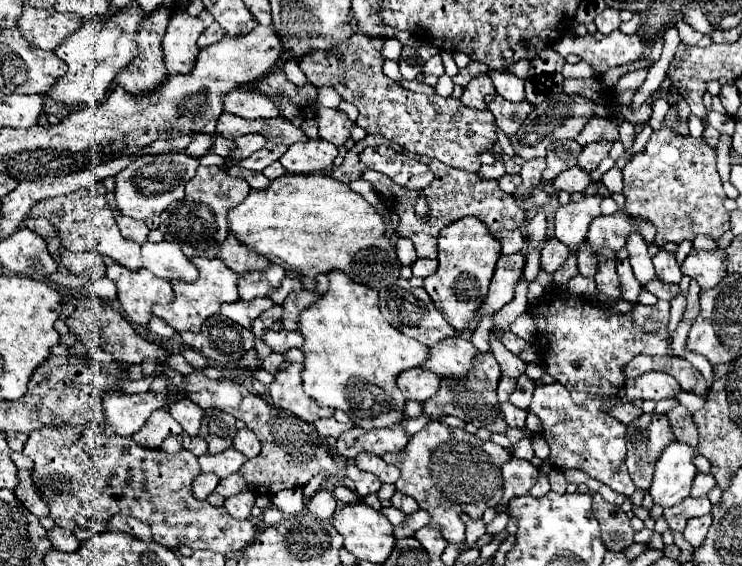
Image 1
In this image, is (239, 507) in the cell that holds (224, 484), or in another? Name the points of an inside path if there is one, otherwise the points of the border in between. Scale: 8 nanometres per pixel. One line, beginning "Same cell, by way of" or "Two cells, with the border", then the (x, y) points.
Two cells, with the border (225, 499), (228, 499), (233, 495), (250, 490)

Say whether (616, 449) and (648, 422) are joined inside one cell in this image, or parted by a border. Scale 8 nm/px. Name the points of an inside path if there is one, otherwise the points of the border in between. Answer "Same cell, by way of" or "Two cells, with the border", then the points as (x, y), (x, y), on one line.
Two cells, with the border (626, 426), (626, 466), (629, 470), (629, 475), (631, 476), (631, 479), (633, 480), (633, 483), (635, 484), (636, 488)

